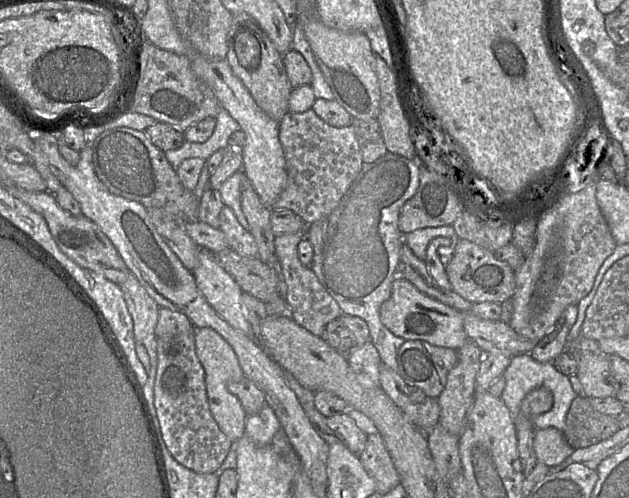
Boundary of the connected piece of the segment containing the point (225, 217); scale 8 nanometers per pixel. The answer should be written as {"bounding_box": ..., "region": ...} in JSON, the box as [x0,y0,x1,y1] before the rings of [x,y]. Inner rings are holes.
{"bounding_box":[219,205,258,258],"region":[[[224,205],[220,212],[219,228],[224,232],[229,248],[241,256],[258,258],[258,246],[252,233],[239,223],[228,206]]]}

